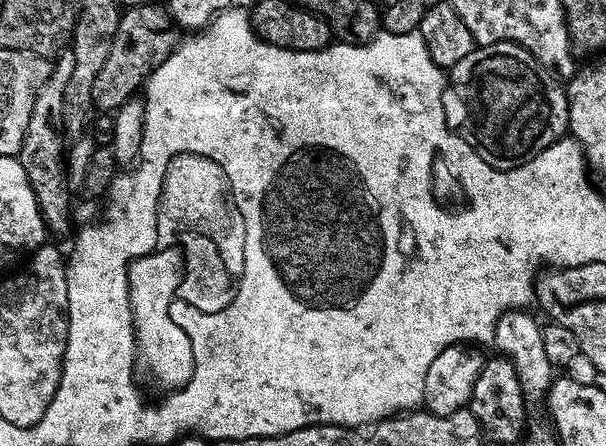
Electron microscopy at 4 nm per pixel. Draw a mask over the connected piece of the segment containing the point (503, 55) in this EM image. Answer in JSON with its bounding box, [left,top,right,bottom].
[448,41,570,169]

